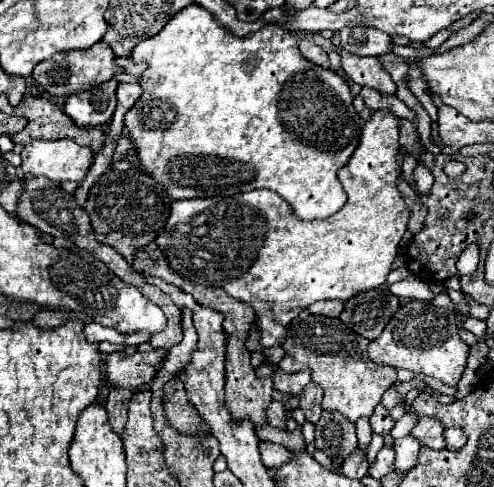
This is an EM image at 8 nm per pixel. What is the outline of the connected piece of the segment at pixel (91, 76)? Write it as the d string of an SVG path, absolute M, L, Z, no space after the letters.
M98 41L96 45L92 45L88 49L70 49L70 51L56 53L54 57L50 57L46 61L40 61L32 71L32 77L48 95L68 97L70 93L80 93L94 85L110 81L116 73L118 73L118 65L116 65L114 51L104 41Z

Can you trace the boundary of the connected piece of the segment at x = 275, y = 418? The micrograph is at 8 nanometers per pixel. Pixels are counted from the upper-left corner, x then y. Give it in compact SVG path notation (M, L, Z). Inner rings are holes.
M272 401L266 409L268 423L279 429L286 429L285 408L283 403Z

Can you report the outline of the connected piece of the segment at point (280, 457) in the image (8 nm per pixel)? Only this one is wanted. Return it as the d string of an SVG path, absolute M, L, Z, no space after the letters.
M260 441L258 447L261 460L267 468L278 467L292 456L292 453L281 444Z

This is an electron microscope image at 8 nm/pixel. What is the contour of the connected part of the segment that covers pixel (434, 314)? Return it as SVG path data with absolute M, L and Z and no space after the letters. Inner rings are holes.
M408 301L388 321L382 335L370 343L368 353L372 361L386 363L396 369L410 369L414 373L424 373L440 379L446 385L456 387L466 369L470 347L458 337L454 311L444 307L434 307L432 303L424 301Z

